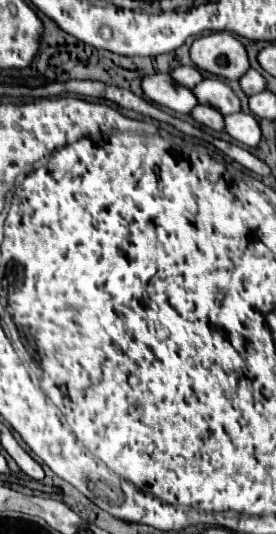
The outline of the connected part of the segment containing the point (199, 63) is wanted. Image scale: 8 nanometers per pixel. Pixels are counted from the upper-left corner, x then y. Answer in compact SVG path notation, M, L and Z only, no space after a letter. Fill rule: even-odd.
M210 33L198 37L190 47L190 57L198 69L224 79L240 79L250 69L244 45L232 33Z

